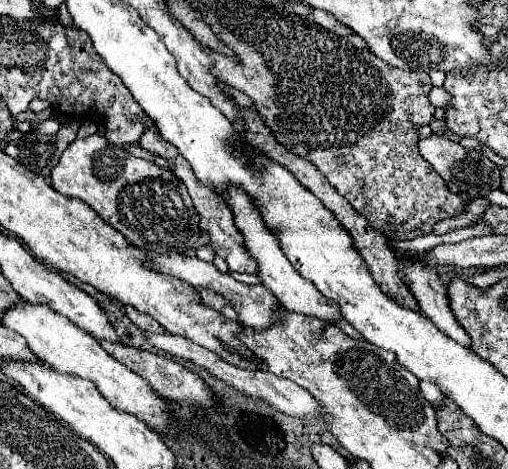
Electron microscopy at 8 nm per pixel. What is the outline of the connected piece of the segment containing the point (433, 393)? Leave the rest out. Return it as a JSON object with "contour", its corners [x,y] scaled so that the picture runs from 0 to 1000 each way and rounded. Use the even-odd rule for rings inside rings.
{"contour":[[[827,812],[827,832],[831,840],[846,859],[850,859],[852,870],[858,874],[862,864],[870,864],[874,855],[874,842],[868,838],[866,829],[852,817],[843,812]]]}

